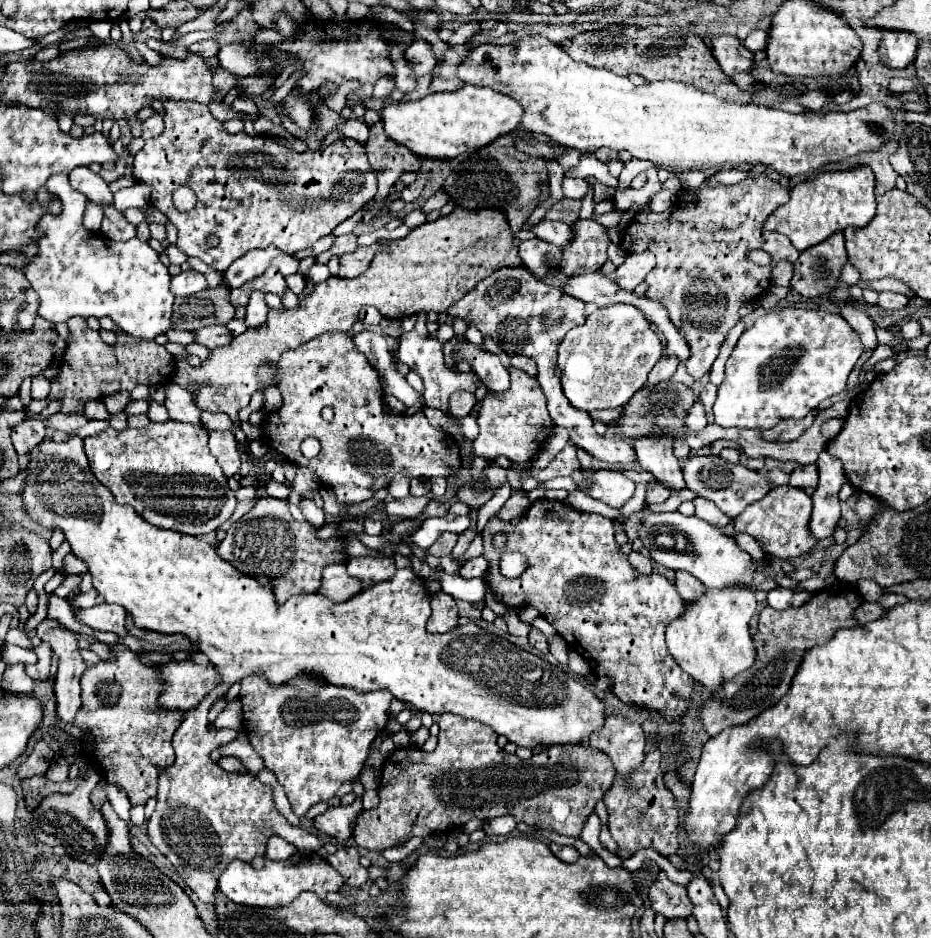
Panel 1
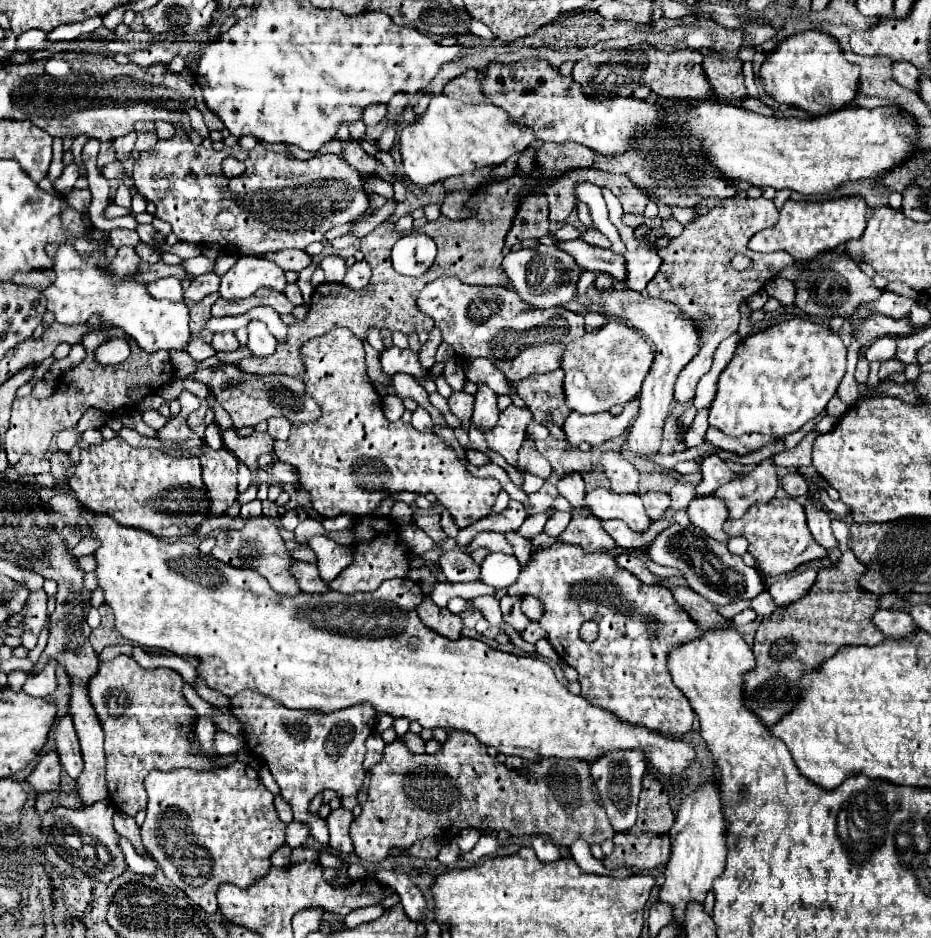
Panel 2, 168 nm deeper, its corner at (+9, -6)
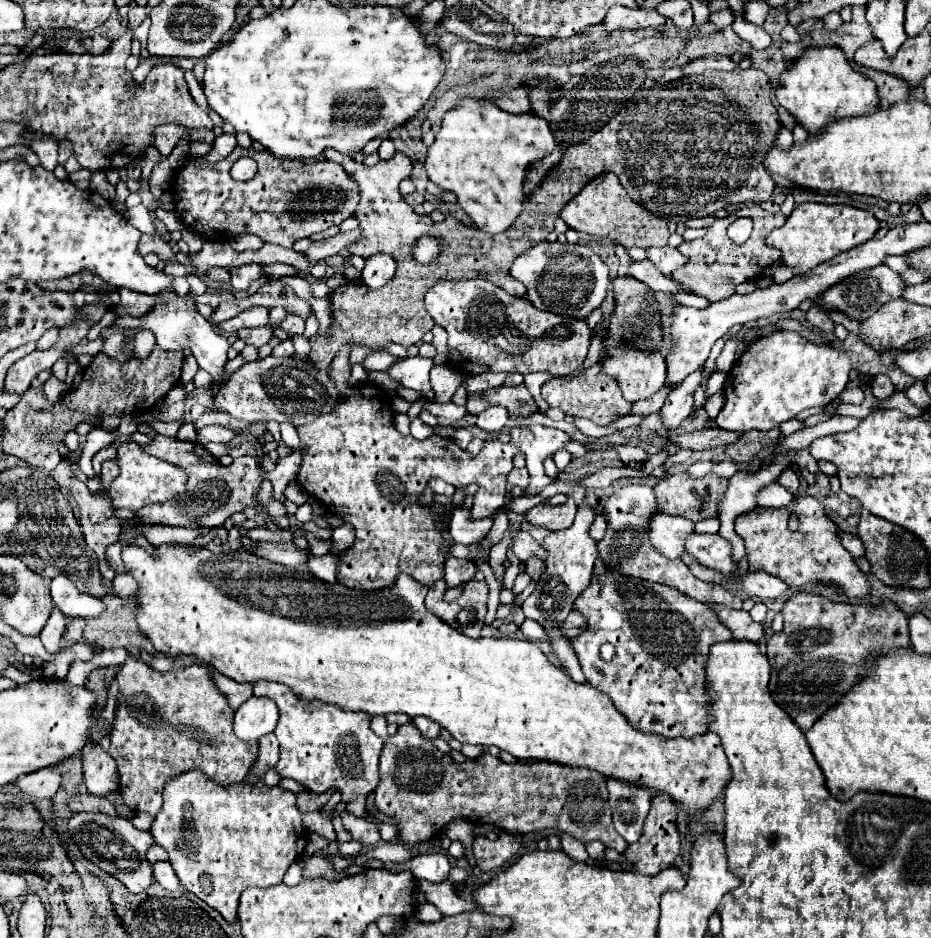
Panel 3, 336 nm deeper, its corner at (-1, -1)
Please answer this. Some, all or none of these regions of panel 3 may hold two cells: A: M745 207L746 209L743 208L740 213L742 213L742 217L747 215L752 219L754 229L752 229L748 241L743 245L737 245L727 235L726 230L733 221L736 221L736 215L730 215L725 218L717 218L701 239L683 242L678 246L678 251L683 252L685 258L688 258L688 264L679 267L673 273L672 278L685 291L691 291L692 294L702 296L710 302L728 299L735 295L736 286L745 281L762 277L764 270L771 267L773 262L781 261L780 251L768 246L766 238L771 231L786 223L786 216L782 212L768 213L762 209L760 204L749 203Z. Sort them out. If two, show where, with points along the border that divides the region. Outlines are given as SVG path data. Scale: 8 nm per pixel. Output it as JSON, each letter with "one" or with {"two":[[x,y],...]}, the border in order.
{"A":"one"}

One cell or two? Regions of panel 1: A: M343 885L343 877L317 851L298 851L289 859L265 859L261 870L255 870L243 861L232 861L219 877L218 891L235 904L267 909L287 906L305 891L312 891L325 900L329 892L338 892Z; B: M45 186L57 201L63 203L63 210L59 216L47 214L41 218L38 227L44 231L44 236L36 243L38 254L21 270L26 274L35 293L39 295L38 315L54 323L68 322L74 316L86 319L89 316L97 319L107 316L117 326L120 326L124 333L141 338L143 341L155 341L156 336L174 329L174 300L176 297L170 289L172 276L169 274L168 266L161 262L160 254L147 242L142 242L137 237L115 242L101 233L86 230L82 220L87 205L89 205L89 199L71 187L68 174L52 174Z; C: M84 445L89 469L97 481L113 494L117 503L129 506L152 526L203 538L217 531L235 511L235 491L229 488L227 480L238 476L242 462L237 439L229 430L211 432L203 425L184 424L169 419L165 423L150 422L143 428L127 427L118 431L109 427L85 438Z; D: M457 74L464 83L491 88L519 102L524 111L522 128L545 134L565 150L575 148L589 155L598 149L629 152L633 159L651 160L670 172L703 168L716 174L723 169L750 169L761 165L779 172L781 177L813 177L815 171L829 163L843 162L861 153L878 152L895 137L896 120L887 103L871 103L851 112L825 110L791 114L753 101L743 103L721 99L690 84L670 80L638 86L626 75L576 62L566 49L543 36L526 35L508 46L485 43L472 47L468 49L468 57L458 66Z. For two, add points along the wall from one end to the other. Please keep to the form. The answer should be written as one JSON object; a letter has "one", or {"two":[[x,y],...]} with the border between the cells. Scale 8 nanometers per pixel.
{"A":"one","B":"one","C":{"two":[[209,431],[207,435],[208,450],[220,465],[222,473],[227,479]]},"D":"one"}

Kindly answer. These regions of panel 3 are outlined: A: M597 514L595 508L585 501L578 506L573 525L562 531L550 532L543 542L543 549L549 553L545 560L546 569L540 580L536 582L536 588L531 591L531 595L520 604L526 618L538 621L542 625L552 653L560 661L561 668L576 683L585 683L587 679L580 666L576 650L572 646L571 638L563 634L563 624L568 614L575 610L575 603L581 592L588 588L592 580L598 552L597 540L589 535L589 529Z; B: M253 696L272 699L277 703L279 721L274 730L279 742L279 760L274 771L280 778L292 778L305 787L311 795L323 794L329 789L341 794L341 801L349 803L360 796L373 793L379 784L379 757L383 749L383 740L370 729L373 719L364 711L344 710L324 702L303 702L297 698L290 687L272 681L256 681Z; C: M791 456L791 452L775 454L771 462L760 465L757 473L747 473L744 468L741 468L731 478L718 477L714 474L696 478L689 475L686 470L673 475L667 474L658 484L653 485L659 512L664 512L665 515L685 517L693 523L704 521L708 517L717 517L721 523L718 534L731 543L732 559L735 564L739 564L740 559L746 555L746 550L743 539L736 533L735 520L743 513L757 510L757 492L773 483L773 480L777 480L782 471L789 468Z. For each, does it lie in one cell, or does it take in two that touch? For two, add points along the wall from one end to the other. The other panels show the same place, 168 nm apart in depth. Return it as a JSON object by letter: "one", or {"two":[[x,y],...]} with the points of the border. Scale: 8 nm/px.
{"A":"one","B":"one","C":{"two":[[729,478],[727,487],[720,498],[717,516]]}}

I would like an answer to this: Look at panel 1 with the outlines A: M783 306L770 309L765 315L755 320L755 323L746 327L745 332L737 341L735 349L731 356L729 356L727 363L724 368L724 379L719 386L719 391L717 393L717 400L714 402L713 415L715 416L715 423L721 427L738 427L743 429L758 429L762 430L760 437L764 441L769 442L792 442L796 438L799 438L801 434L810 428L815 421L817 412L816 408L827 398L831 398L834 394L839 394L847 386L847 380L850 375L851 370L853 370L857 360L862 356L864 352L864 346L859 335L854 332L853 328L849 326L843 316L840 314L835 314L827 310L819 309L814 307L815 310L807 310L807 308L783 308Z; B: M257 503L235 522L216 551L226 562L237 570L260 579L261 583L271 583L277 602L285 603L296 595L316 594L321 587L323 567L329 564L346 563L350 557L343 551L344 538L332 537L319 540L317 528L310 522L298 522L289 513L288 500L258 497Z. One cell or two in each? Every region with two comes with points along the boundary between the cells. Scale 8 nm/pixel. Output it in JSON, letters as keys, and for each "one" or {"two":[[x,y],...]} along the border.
{"A":{"two":[[815,411],[812,410],[799,420],[780,420],[762,431]]},"B":"one"}

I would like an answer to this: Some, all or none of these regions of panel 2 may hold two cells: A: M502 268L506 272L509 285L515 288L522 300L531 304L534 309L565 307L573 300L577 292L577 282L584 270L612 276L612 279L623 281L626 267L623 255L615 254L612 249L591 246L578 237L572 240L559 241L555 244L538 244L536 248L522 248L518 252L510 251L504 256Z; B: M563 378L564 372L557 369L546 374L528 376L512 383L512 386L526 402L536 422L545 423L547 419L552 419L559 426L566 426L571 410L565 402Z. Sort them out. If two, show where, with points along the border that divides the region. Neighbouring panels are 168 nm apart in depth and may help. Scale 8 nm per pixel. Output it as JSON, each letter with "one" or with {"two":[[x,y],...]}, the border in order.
{"A":{"two":[[554,244],[565,251],[582,270]]},"B":"one"}

